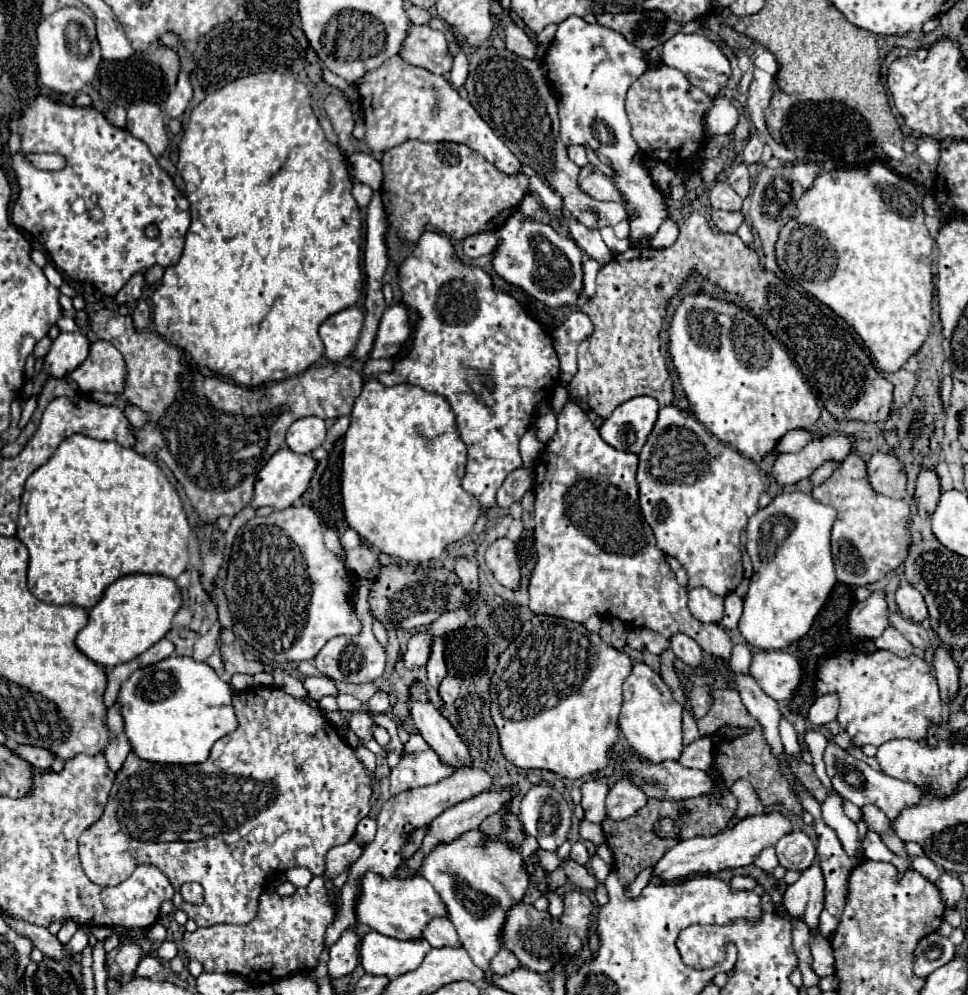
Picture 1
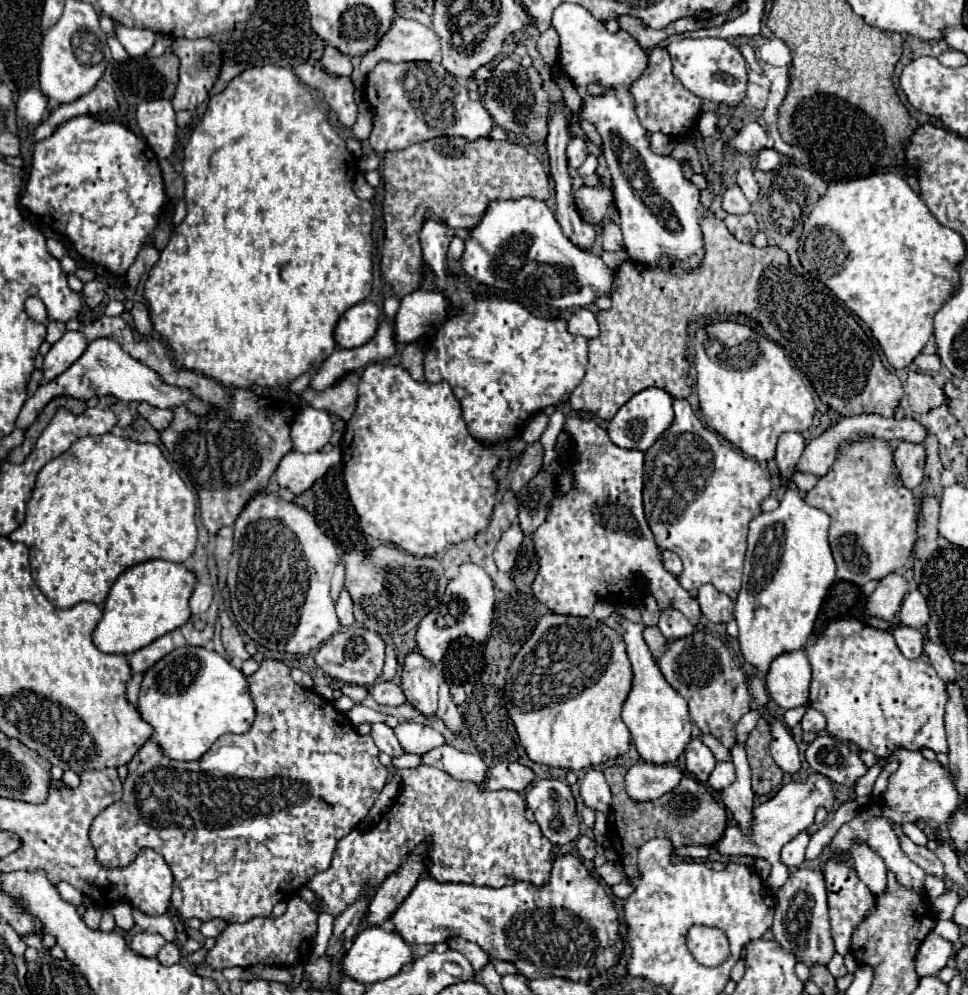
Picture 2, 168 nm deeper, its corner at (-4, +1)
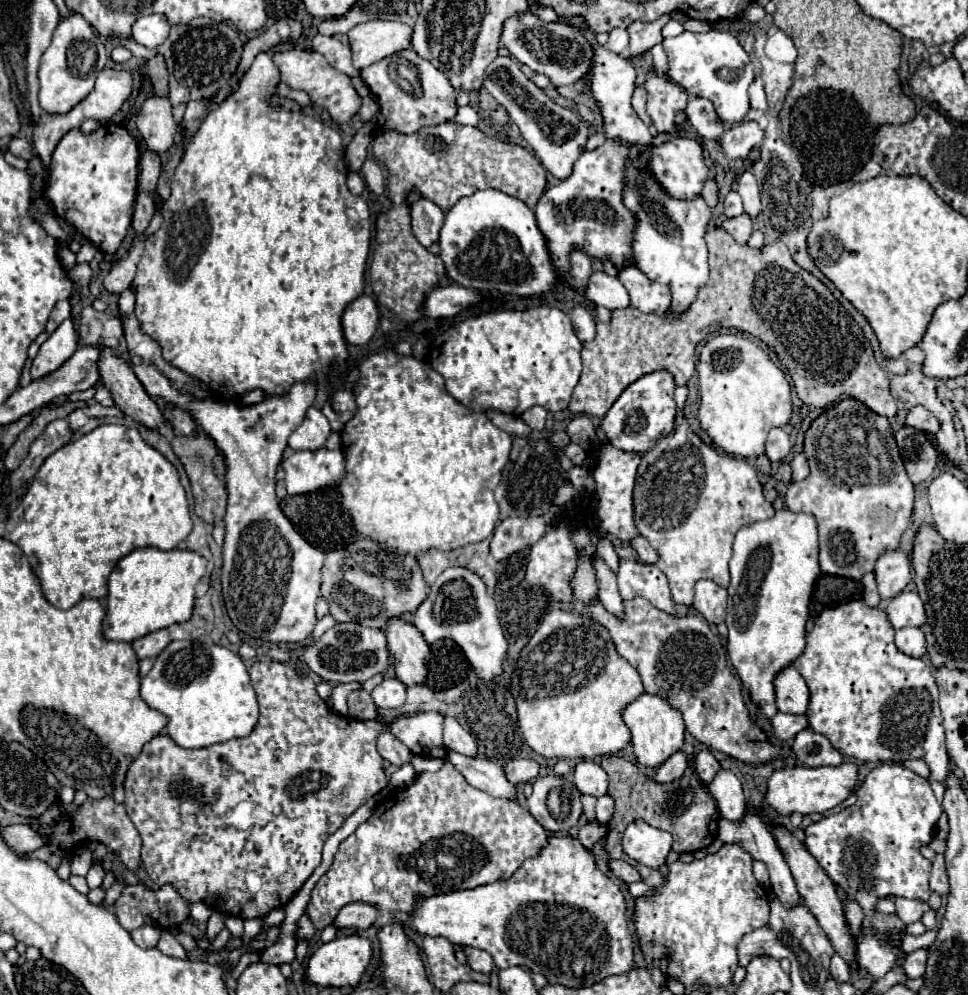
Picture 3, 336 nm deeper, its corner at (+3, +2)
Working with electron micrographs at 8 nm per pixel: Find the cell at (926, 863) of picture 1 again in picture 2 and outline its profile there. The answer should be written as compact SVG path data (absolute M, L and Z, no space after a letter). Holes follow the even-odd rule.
M927 875L925 877L925 891L931 899L939 897L943 891L945 891L945 883L941 877L935 877L935 875Z

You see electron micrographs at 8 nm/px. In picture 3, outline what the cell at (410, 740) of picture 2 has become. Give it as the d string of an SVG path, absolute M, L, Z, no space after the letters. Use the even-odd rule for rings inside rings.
M418 712L414 716L396 716L390 732L404 742L414 754L426 758L446 758L448 750L442 742L444 716L438 712Z

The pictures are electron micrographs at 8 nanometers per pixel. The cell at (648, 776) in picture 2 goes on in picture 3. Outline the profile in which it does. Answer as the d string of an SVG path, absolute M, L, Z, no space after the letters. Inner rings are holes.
M676 752L676 754L672 754L672 756L656 770L654 780L656 780L656 782L672 782L672 780L676 780L676 778L680 778L680 776L684 774L686 766L688 766L686 754L684 754L684 752Z

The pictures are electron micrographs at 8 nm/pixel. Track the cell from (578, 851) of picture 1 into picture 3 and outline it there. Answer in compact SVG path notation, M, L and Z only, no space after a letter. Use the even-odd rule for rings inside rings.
M598 820L586 822L586 824L580 826L580 830L578 830L578 840L580 840L586 848L592 848L592 846L598 844L604 836L606 836L606 826L600 824Z

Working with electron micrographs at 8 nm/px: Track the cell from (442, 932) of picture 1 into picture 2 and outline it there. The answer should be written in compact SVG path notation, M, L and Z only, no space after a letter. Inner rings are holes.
M451 937L451 939L447 939L447 945L449 945L449 949L457 949L459 953L463 953L475 971L481 971L489 959L489 955L479 945L465 941L463 937Z

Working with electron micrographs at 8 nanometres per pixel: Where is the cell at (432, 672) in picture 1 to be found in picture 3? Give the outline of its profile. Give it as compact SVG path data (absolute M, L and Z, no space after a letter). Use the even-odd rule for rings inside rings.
M446 716L444 718L444 744L448 750L458 752L462 756L478 756L478 748L470 732L466 732L456 718Z

